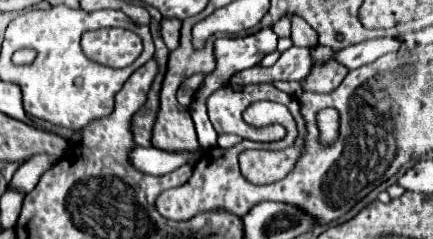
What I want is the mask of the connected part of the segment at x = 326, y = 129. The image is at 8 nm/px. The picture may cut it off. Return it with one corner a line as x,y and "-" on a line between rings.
332,109
320,111
320,115
318,115
318,127
320,127
320,139
324,139
324,143
332,143
332,139
336,139
338,115

